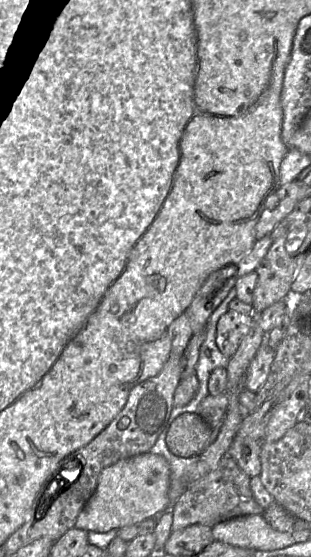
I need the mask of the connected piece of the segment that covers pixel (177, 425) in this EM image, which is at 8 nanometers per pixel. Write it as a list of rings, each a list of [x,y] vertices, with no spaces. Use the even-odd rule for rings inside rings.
[[[184,413],[166,427],[169,451],[183,458],[200,456],[209,445],[213,429],[196,413]]]

